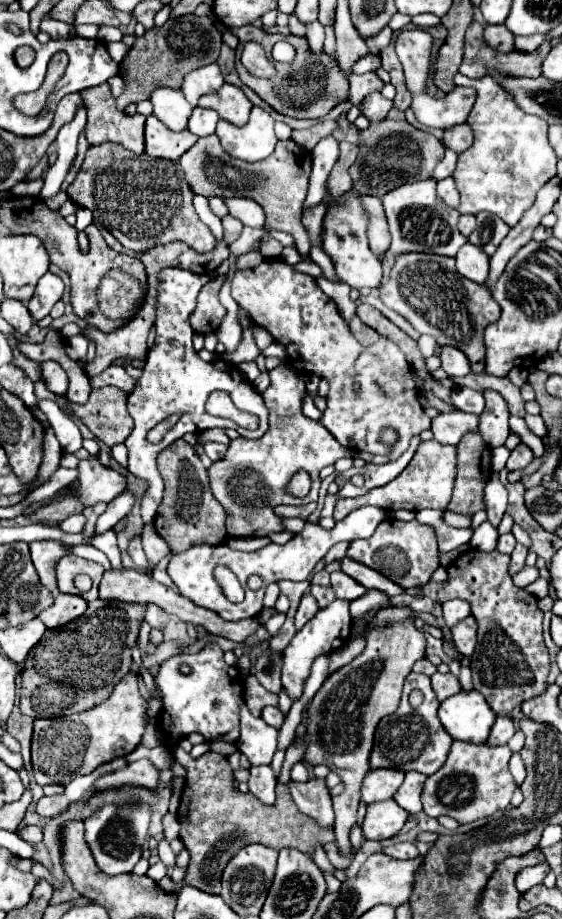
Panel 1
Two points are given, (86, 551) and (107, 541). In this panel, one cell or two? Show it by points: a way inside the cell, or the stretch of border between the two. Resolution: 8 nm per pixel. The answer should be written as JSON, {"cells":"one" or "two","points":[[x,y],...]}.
{"cells":"two","points":[[87,542],[94,546],[95,548],[102,551],[103,553],[105,553],[105,555],[108,557],[108,560],[111,563],[112,568]]}

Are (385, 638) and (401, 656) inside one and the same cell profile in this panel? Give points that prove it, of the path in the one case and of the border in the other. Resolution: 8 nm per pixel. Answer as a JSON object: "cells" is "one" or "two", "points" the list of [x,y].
{"cells":"one","points":[[394,646]]}

